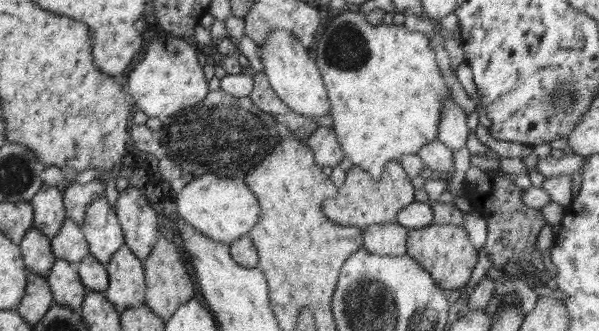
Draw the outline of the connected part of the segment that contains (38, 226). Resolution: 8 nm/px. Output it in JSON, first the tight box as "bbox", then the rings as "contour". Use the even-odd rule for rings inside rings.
{"bbox":[29,185,66,238],"contour":[[[44,185],[29,203],[34,210],[33,229],[51,238],[55,236],[66,218],[62,193],[56,186]]]}

